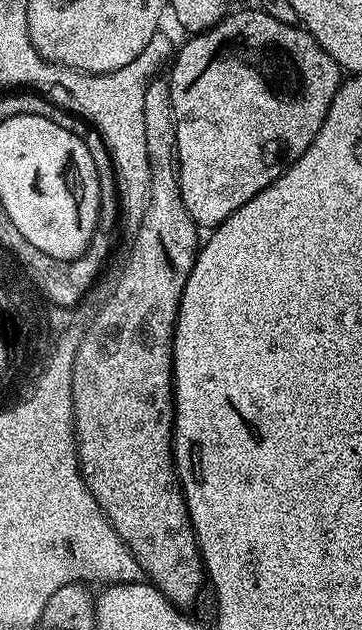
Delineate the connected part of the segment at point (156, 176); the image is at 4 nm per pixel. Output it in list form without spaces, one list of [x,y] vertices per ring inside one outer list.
[[[151,77],[144,88],[144,138],[148,140],[148,156],[150,157],[150,204],[147,206],[142,223],[133,231],[134,247],[130,250],[130,259],[110,294],[110,299],[98,310],[98,315],[90,322],[90,327],[78,340],[78,351],[74,361],[74,375],[72,376],[72,394],[74,396],[74,437],[78,439],[78,465],[82,471],[82,478],[86,487],[96,496],[103,512],[110,517],[110,523],[124,540],[124,544],[132,552],[134,559],[142,565],[142,573],[159,592],[170,599],[175,606],[186,608],[189,602],[198,598],[198,593],[204,586],[204,567],[198,553],[198,540],[194,537],[194,530],[190,527],[190,515],[186,512],[186,501],[182,495],[182,488],[178,484],[178,476],[174,469],[172,457],[172,431],[174,429],[174,392],[172,389],[172,363],[174,361],[174,325],[178,319],[178,304],[184,290],[184,284],[192,270],[194,258],[200,249],[199,227],[194,225],[184,208],[184,200],[180,196],[178,183],[178,168],[174,153],[174,109],[172,108],[172,92],[169,81],[165,77]]]

